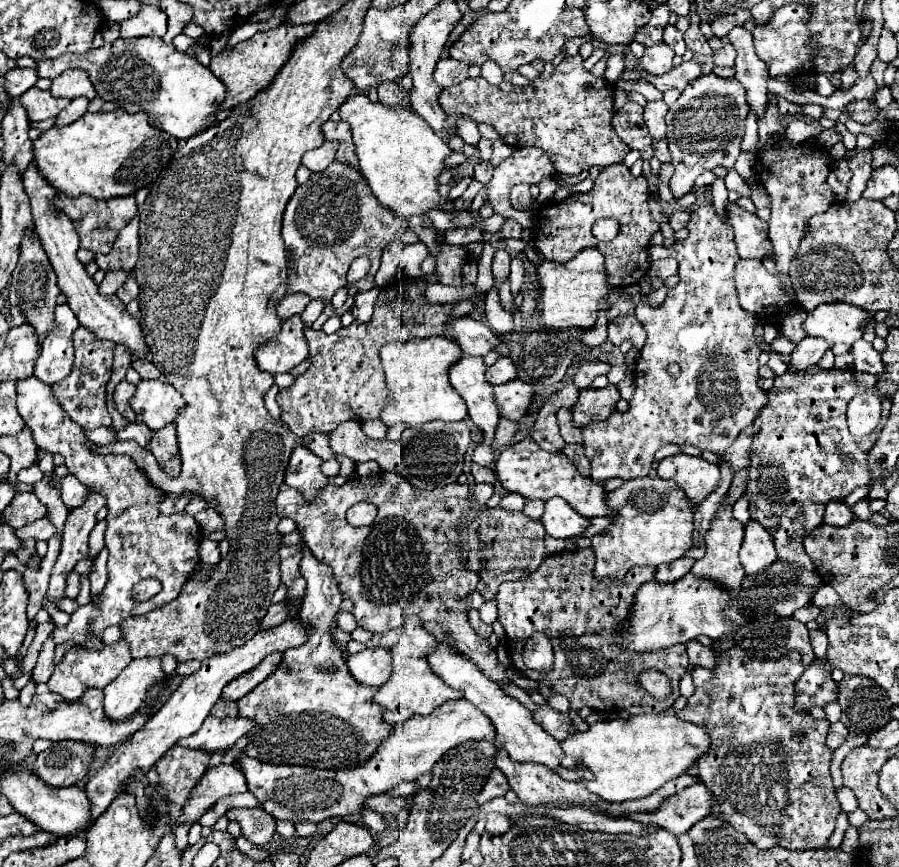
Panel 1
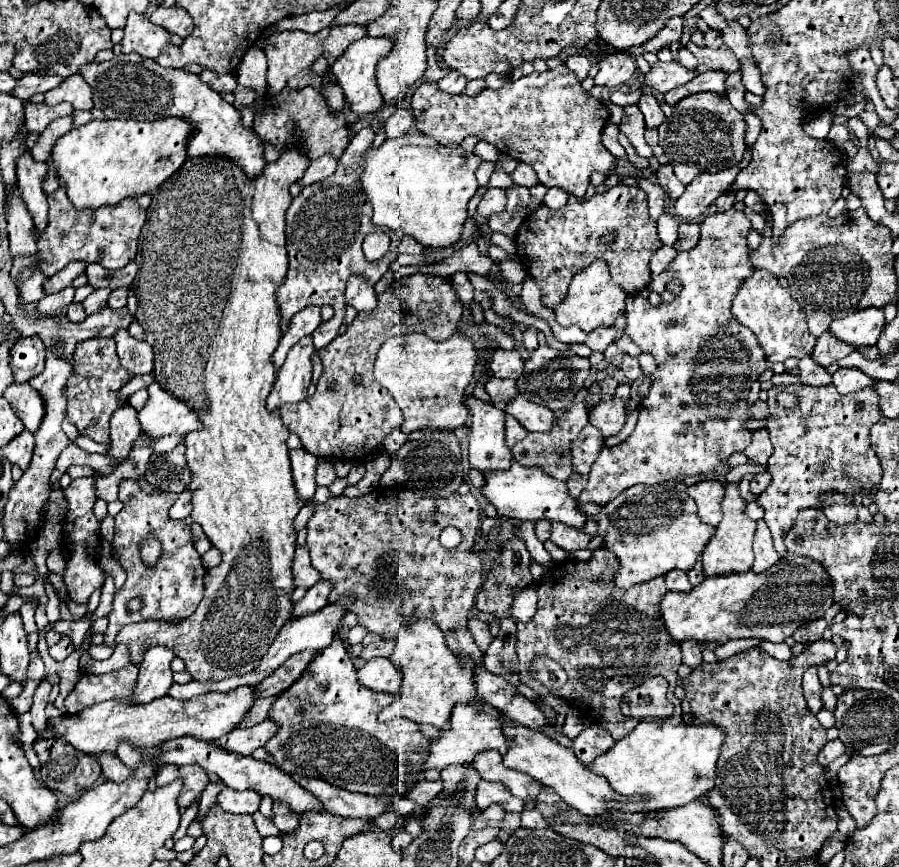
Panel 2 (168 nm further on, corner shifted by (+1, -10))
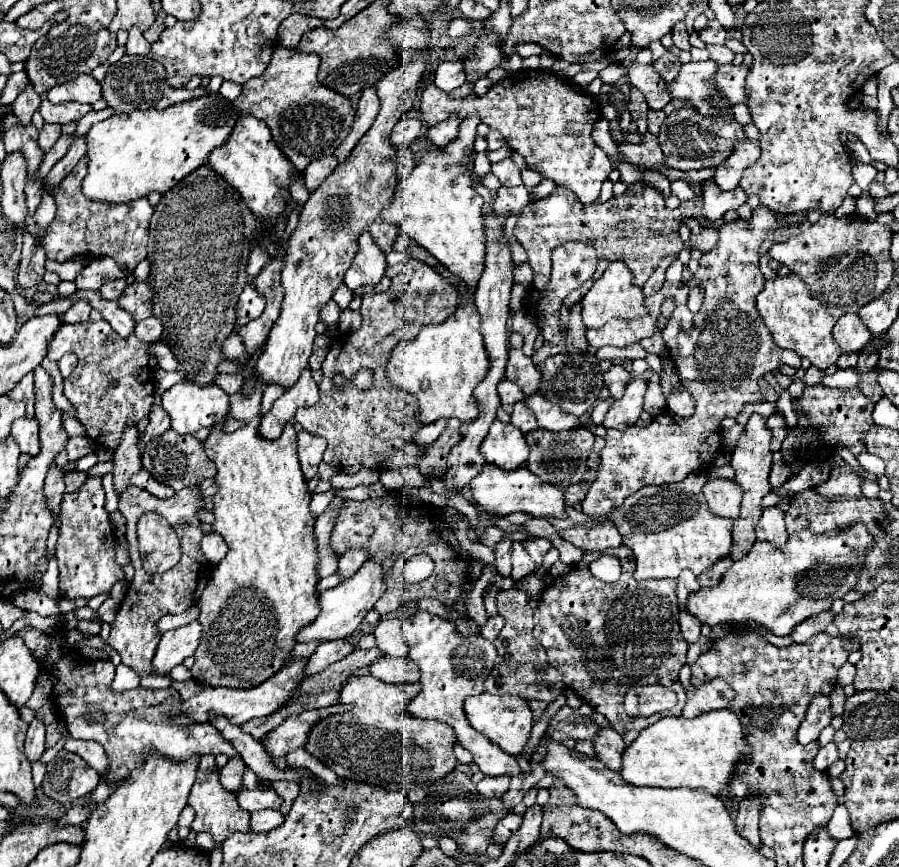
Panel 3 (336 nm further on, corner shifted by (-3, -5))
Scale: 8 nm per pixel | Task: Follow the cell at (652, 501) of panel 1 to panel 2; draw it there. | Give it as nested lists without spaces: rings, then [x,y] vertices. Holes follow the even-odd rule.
[[[682,481],[660,483],[660,485],[634,485],[610,503],[606,503],[600,513],[590,515],[584,533],[604,535],[604,549],[612,551],[620,563],[618,573],[614,575],[614,585],[628,589],[630,585],[648,581],[656,575],[666,575],[672,569],[690,571],[696,563],[696,557],[702,553],[714,527],[706,525],[696,515],[696,505],[686,493]]]

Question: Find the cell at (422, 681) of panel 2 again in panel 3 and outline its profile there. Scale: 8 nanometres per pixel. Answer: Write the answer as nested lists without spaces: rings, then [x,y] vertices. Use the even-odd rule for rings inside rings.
[[[416,612],[410,618],[402,620],[402,636],[410,648],[410,658],[422,670],[422,692],[410,702],[410,712],[422,720],[440,720],[450,724],[456,730],[460,744],[472,752],[474,762],[486,776],[516,776],[520,774],[520,766],[514,756],[500,750],[480,732],[476,732],[464,714],[464,700],[468,696],[476,696],[484,692],[484,680],[492,672],[496,660],[496,648],[492,642],[476,636],[462,636],[456,626],[448,620],[442,620],[430,612]]]

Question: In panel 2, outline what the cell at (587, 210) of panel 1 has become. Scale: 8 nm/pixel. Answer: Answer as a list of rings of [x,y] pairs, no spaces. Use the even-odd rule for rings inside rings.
[[[614,185],[606,193],[596,193],[586,201],[570,197],[562,209],[550,209],[544,205],[538,211],[532,211],[532,215],[520,225],[516,247],[518,259],[542,287],[543,305],[553,309],[566,295],[570,277],[594,259],[610,263],[614,283],[618,283],[628,295],[640,293],[650,283],[652,273],[648,263],[652,253],[662,247],[662,241],[658,239],[656,223],[648,217],[646,193],[640,187]],[[614,231],[618,239],[608,247],[600,245],[600,237]]]

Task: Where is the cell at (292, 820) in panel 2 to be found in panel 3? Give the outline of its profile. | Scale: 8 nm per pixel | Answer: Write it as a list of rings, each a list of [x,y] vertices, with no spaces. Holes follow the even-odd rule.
[[[260,780],[260,782],[262,782],[264,788],[270,788],[270,790],[278,792],[280,798],[284,798],[282,814],[288,814],[294,798],[298,796],[298,788],[300,788],[300,786],[298,786],[296,782],[288,782],[288,780],[284,780],[284,782],[282,782],[282,780],[276,780],[276,782],[272,782],[272,780]]]

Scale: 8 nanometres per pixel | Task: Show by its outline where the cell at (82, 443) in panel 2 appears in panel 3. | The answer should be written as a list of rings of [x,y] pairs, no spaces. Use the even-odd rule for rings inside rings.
[[[62,412],[62,428],[68,432],[68,436],[78,436],[78,434],[84,434],[84,426],[74,418],[74,416],[68,416],[68,412]]]

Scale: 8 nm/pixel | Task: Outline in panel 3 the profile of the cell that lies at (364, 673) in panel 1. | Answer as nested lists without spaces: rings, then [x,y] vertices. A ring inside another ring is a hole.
[[[382,656],[370,666],[370,674],[390,684],[406,684],[420,680],[420,668],[410,658]]]

